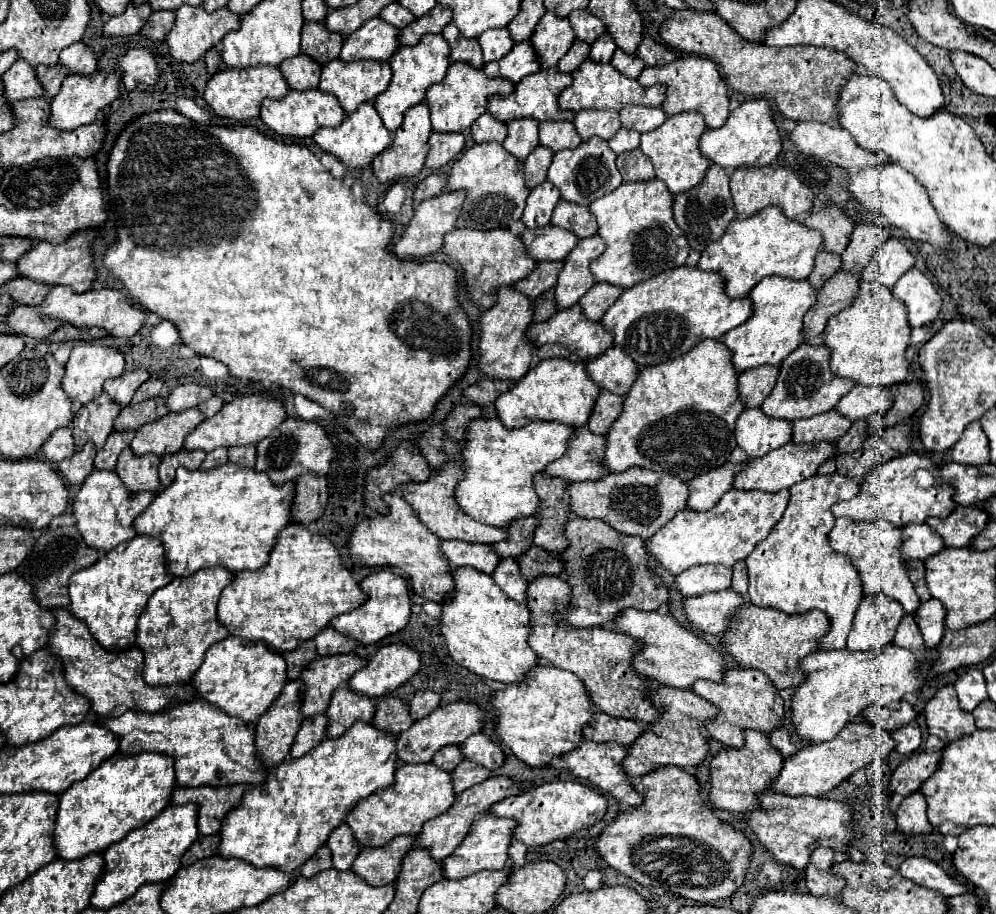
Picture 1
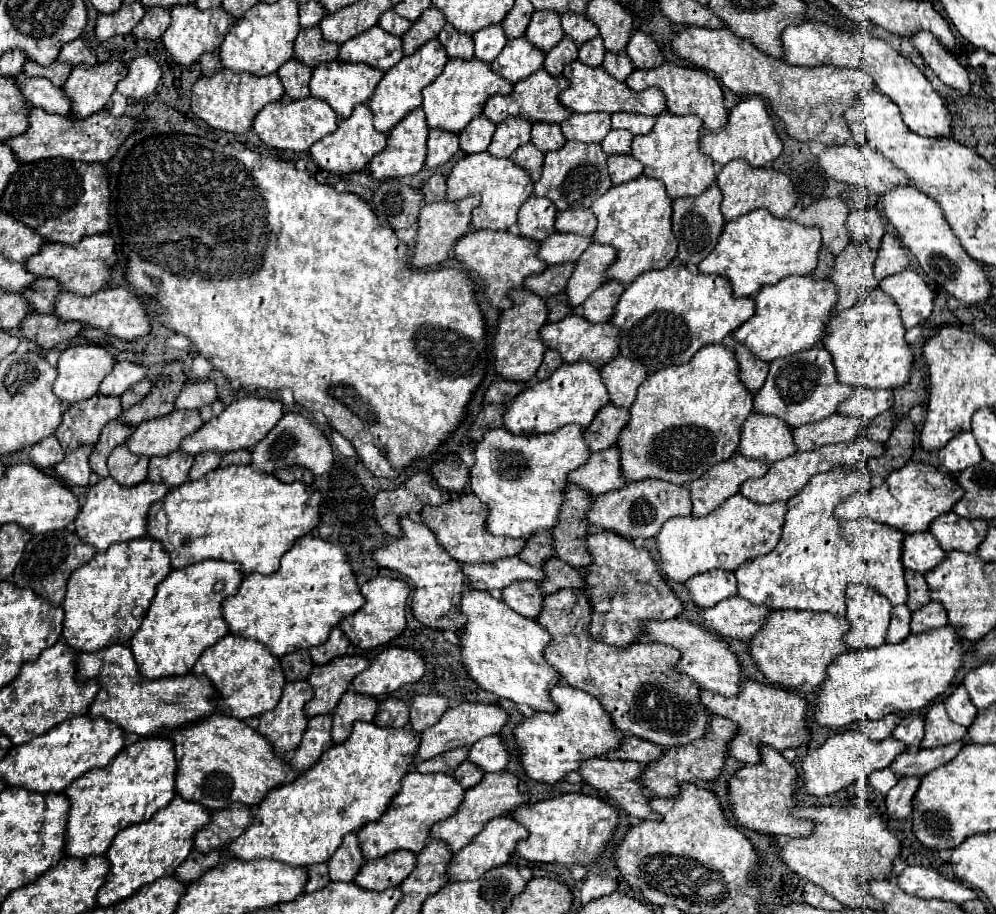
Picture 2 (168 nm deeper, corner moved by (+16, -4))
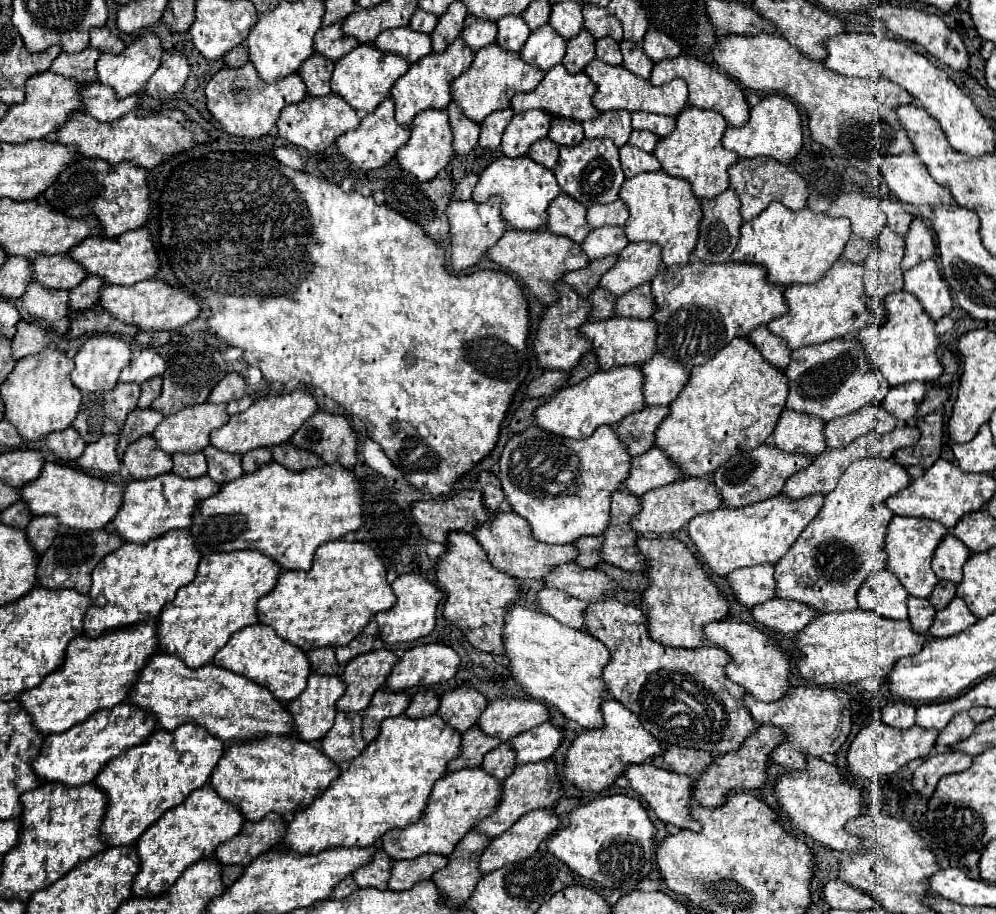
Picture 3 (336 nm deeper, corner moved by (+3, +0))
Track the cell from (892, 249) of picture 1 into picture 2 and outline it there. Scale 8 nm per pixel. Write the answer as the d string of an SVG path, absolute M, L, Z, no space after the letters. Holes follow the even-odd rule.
M886 233L882 237L878 257L874 261L874 277L876 277L876 281L882 281L884 277L894 275L894 273L898 273L898 271L902 271L906 267L908 267L906 249L902 247L902 243L892 233Z

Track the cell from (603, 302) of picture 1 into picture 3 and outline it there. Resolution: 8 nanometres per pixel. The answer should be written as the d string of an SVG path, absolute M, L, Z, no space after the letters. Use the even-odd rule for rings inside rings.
M645 283L631 293L617 297L615 313L621 317L635 317L635 319L649 319L655 313L655 301L651 295L651 285Z

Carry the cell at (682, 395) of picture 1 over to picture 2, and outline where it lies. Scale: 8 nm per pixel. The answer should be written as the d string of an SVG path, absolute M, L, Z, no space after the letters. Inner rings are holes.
M706 345L702 349L696 351L696 355L692 357L690 363L684 363L684 365L672 365L672 367L666 367L666 369L660 369L652 375L648 375L644 379L644 383L638 387L638 395L632 403L632 407L628 409L630 411L630 419L628 419L628 425L620 431L620 441L616 443L616 449L620 451L620 471L622 471L622 477L626 481L640 481L640 479L664 479L664 481L670 481L674 485L688 485L690 481L694 481L696 477L700 477L710 465L718 463L718 461L724 461L728 457L732 457L732 453L736 451L738 447L738 441L740 441L740 427L742 423L746 421L746 417L752 413L752 393L748 393L744 389L744 385L740 383L738 379L738 363L734 359L734 351L724 347L724 345Z

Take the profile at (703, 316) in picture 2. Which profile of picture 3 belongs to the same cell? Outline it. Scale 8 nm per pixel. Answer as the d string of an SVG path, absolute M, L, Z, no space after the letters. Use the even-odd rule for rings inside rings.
M687 263L683 267L667 267L651 281L651 291L657 303L653 321L659 323L657 345L661 355L683 363L685 367L697 367L707 363L719 349L729 345L735 337L747 337L751 329L767 325L769 321L787 313L783 285L773 285L767 281L763 265L749 263Z

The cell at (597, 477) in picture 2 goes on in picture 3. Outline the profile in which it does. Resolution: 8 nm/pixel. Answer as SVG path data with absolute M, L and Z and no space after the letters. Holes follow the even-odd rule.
M653 447L641 457L633 457L631 461L631 475L625 481L625 489L633 495L645 495L647 491L665 487L669 483L675 483L677 479L683 479L685 473L681 467L665 455L665 451Z

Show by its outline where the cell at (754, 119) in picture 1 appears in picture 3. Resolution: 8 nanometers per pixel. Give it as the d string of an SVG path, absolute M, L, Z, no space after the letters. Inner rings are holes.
M769 95L759 105L751 109L751 119L747 125L737 129L727 129L723 135L723 147L735 151L739 157L759 157L767 155L779 163L789 163L803 147L803 127L797 107L781 95Z

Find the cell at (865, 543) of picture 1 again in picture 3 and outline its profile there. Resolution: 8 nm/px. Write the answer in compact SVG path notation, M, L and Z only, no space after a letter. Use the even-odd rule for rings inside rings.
M895 515L889 523L887 531L887 569L897 575L901 585L907 589L913 597L929 597L933 587L937 585L937 575L931 569L933 551L943 541L943 537L949 535L949 529L945 529L941 523L931 519L917 519L917 517L901 517Z

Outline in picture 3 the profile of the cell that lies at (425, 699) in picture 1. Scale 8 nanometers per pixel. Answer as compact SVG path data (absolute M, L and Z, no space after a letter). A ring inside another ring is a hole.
M459 687L459 689L447 691L441 697L437 715L449 721L449 725L459 733L465 733L469 727L477 723L477 717L485 711L485 705L487 705L487 699L479 691L469 687Z

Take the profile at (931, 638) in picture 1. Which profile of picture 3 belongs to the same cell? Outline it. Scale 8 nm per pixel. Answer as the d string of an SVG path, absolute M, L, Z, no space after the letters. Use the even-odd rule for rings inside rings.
M955 597L947 609L937 613L929 633L933 637L953 637L975 623L977 623L977 617L969 613L969 607L965 605L965 601L961 601L961 597Z

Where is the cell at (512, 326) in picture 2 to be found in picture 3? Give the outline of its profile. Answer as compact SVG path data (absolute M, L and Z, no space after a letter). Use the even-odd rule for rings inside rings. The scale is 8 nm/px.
M559 281L555 287L557 287L557 293L559 293L559 301L545 311L545 315L539 323L539 329L537 329L533 349L537 353L537 361L539 361L541 367L557 369L557 371L571 371L581 361L581 357L585 353L593 351L591 341L581 335L581 325L585 325L589 321L593 307L585 297L577 295L571 285Z

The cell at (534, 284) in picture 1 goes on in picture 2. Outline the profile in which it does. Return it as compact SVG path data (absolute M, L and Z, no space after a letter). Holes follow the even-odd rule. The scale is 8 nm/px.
M560 263L544 269L544 273L532 275L524 279L524 287L528 287L532 293L540 297L550 297L556 293L562 293L566 287L566 281L570 279L574 265L572 263Z

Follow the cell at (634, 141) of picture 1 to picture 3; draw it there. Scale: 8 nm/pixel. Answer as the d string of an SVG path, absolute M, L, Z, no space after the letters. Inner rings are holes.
M633 131L631 139L629 139L631 145L635 145L635 147L639 147L643 151L649 151L649 153L655 151L657 141L659 141L659 137L655 133L647 133L647 131Z

